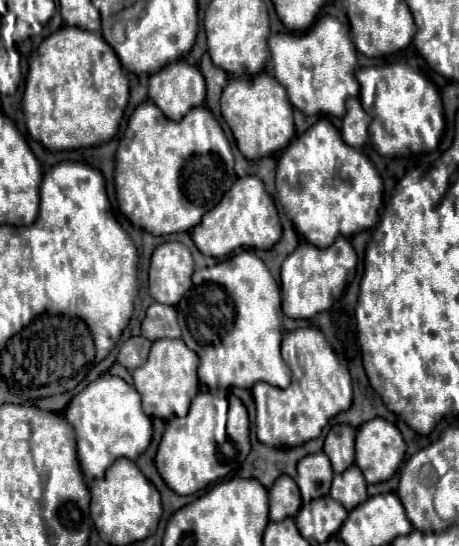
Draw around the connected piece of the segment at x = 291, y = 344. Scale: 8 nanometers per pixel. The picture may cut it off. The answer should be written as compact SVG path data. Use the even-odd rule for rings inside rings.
M297 328L285 334L281 352L285 362L293 372L291 386L287 390L275 388L267 382L257 382L253 386L256 404L256 433L258 440L267 446L299 446L321 434L323 426L343 410L349 410L353 402L351 376L323 338L317 328Z

